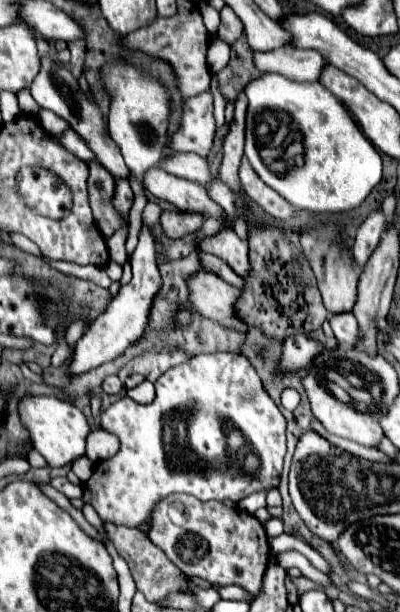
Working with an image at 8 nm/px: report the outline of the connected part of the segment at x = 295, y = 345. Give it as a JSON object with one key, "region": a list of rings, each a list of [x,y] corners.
{"region":[[[292,334],[284,340],[284,360],[286,370],[306,370],[314,360],[314,354],[320,354],[324,348],[316,340],[308,340],[304,334]]]}

